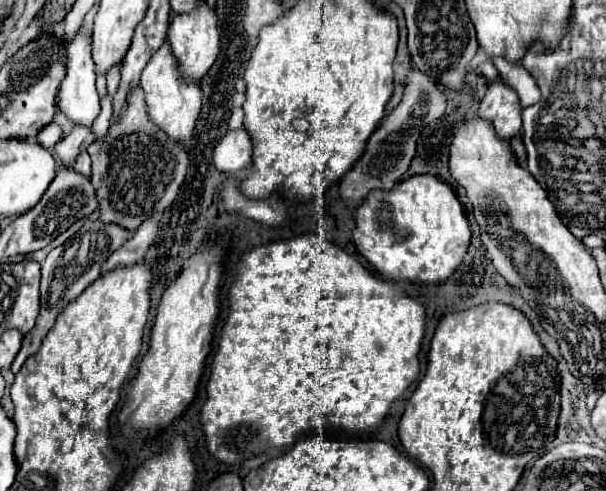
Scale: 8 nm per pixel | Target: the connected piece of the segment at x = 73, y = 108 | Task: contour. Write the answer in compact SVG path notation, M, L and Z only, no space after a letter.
M83 27L77 31L73 41L67 45L67 63L65 63L65 77L57 91L57 107L63 111L73 123L91 127L95 117L99 115L99 95L95 91L95 65L91 59L91 41L89 31L83 31Z

